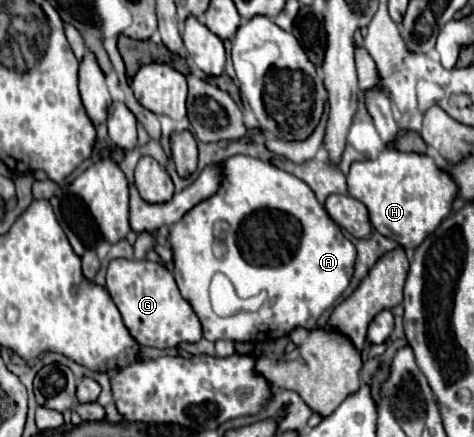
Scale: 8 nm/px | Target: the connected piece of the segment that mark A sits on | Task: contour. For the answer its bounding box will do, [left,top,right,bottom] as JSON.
[169,155,357,341]

